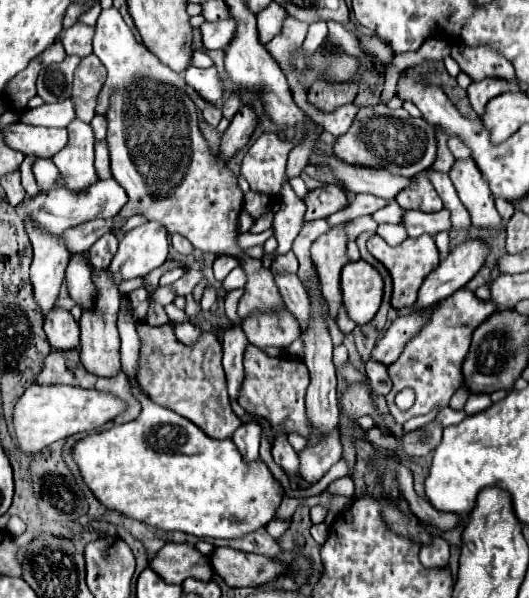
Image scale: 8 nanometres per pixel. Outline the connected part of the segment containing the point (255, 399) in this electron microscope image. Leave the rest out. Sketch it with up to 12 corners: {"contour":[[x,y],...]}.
{"contour":[[249,345],[239,405],[309,435],[303,361]]}

